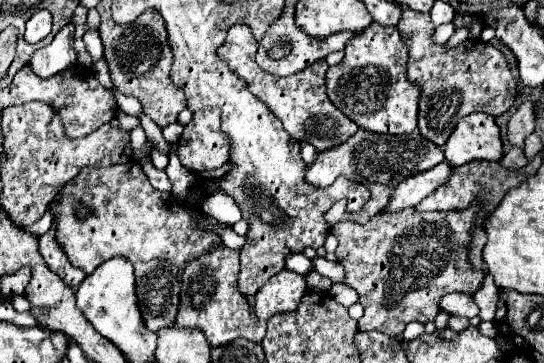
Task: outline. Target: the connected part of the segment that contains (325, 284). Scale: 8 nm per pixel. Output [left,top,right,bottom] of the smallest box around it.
[306,270,332,292]

